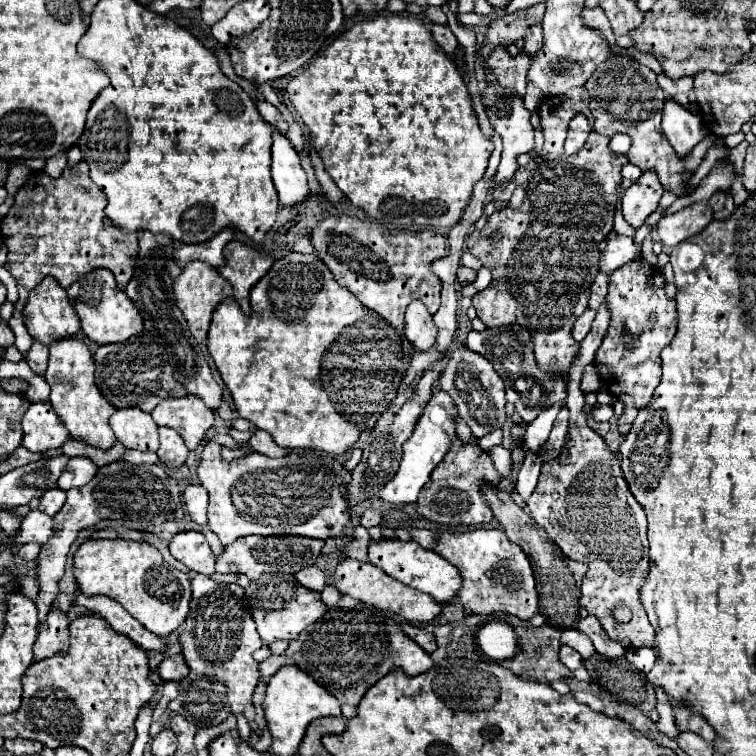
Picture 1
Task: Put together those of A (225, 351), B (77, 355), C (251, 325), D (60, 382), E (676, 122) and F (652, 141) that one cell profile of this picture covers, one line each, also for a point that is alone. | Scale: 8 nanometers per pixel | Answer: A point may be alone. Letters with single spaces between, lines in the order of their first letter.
A C
B D
E
F

